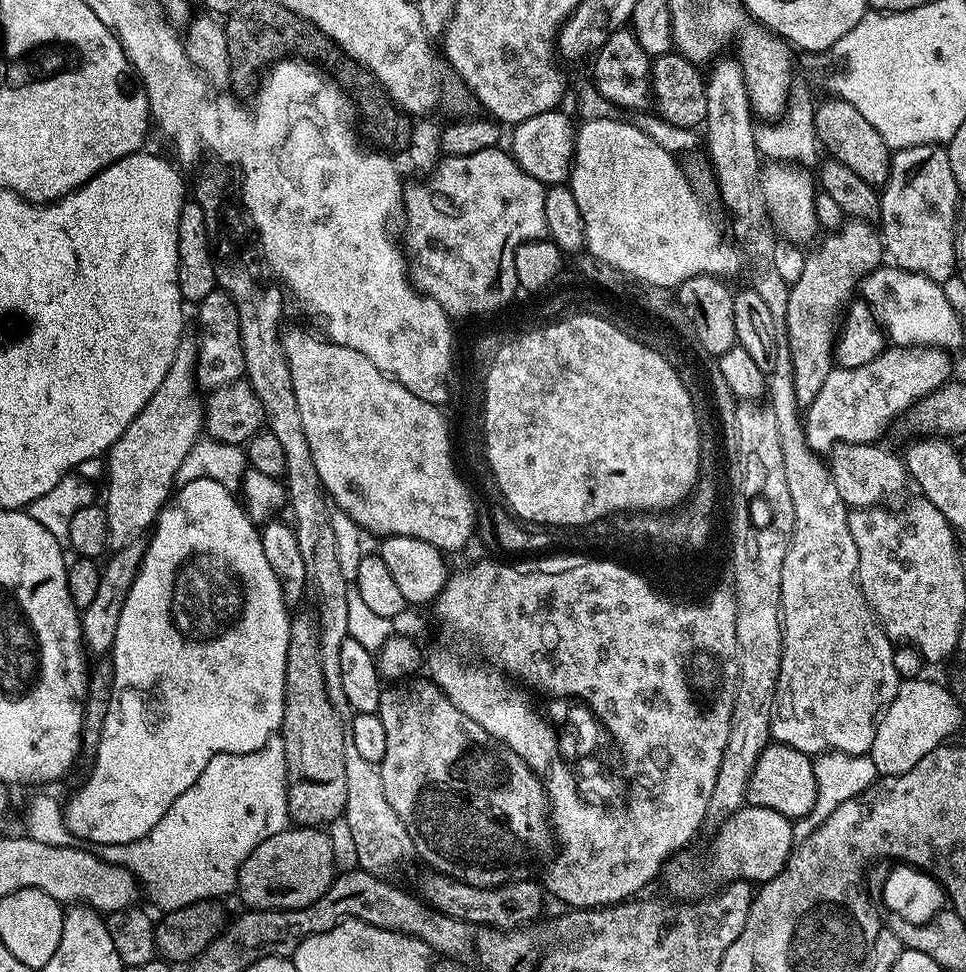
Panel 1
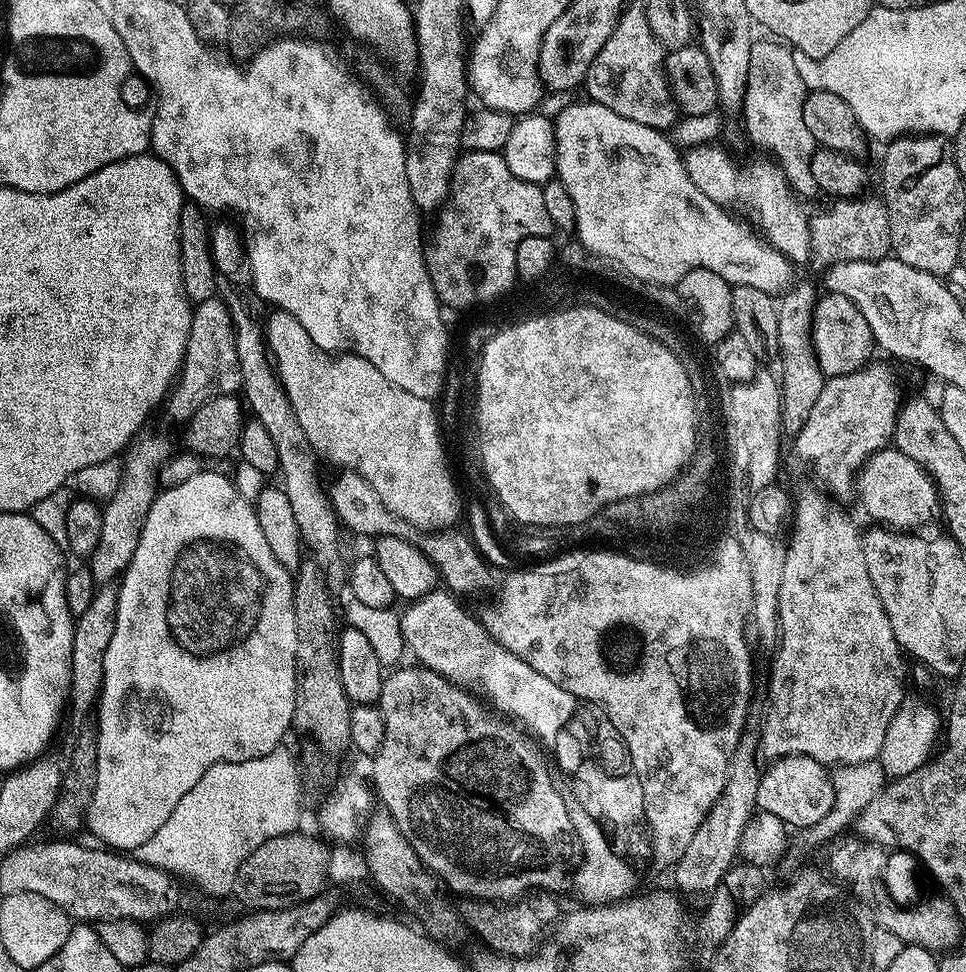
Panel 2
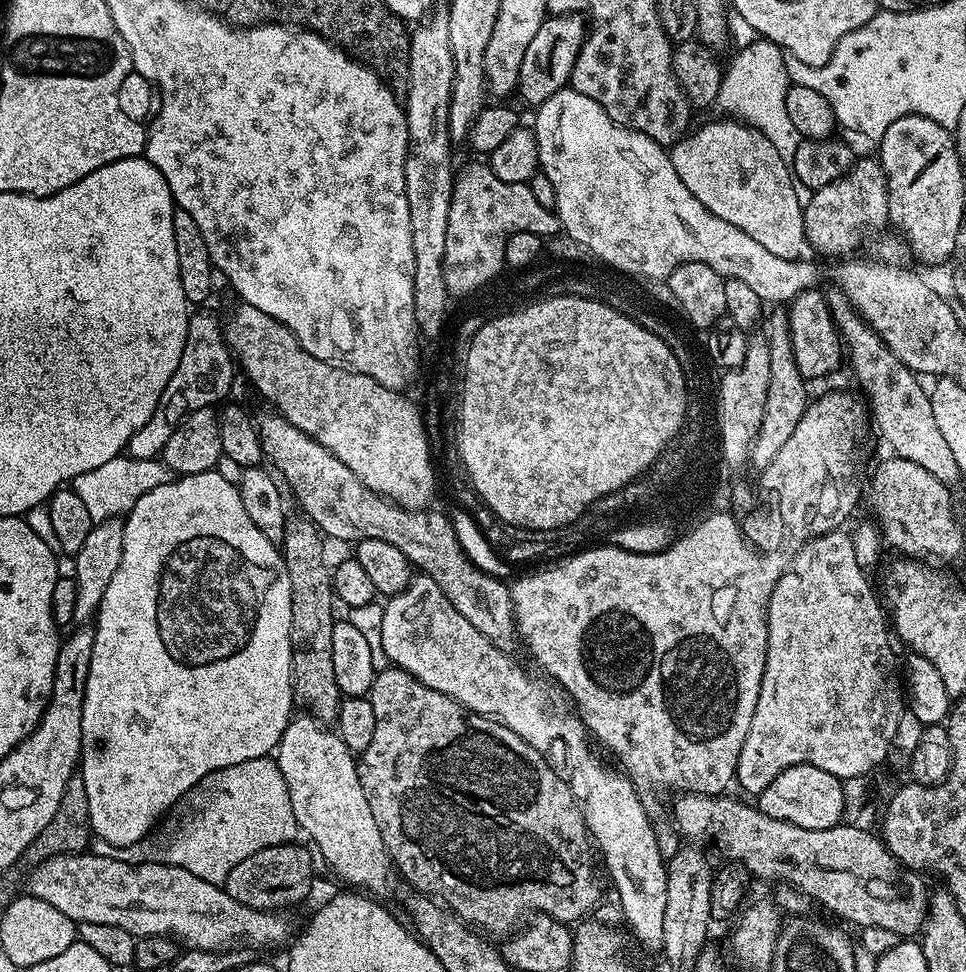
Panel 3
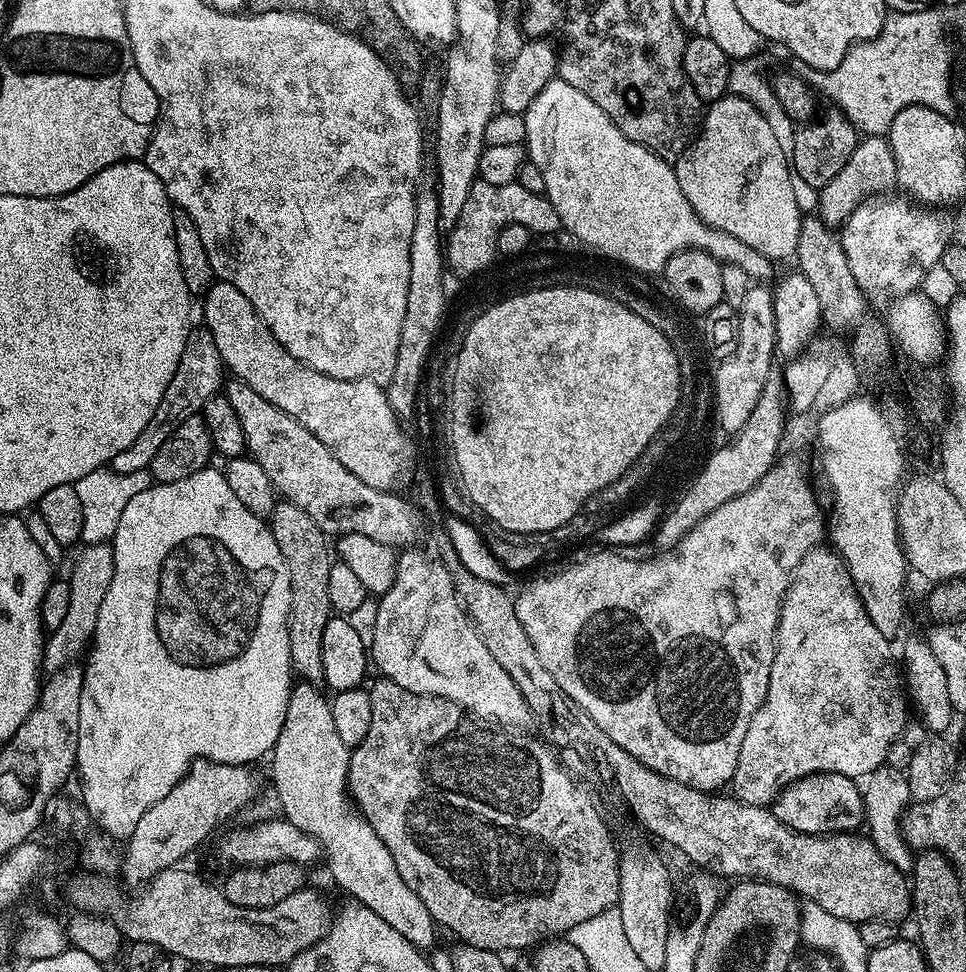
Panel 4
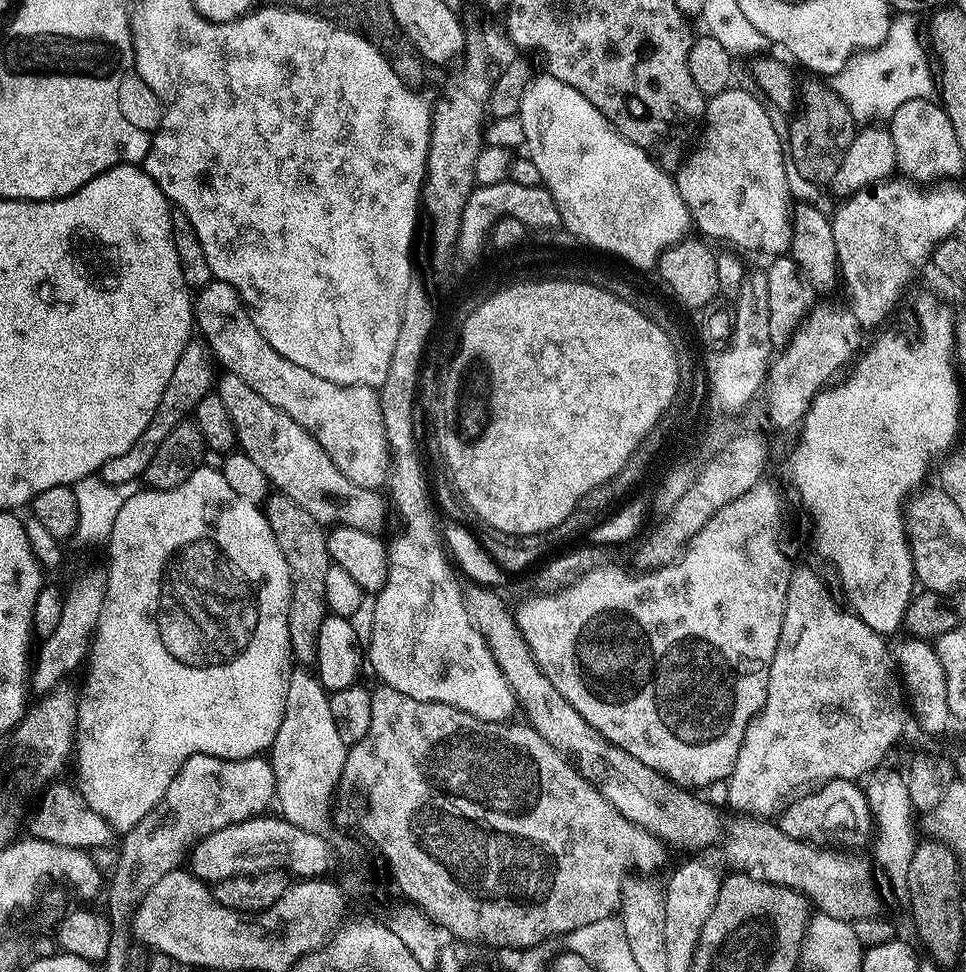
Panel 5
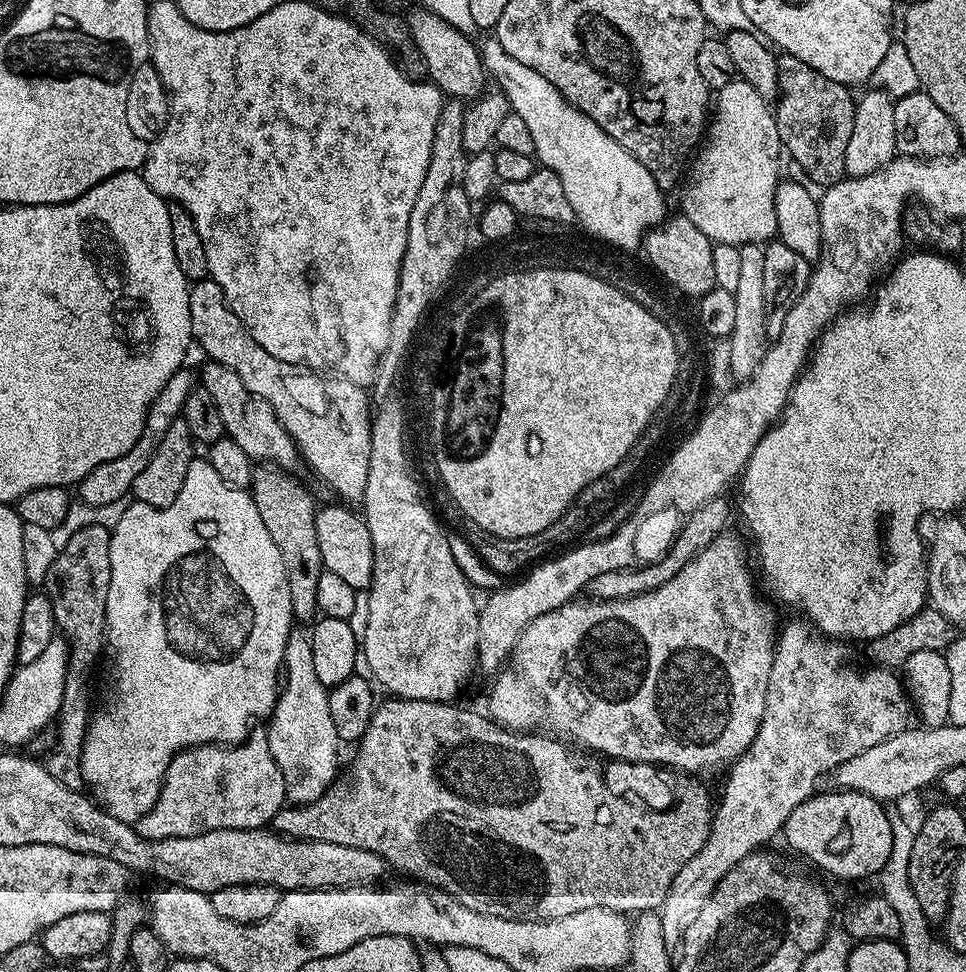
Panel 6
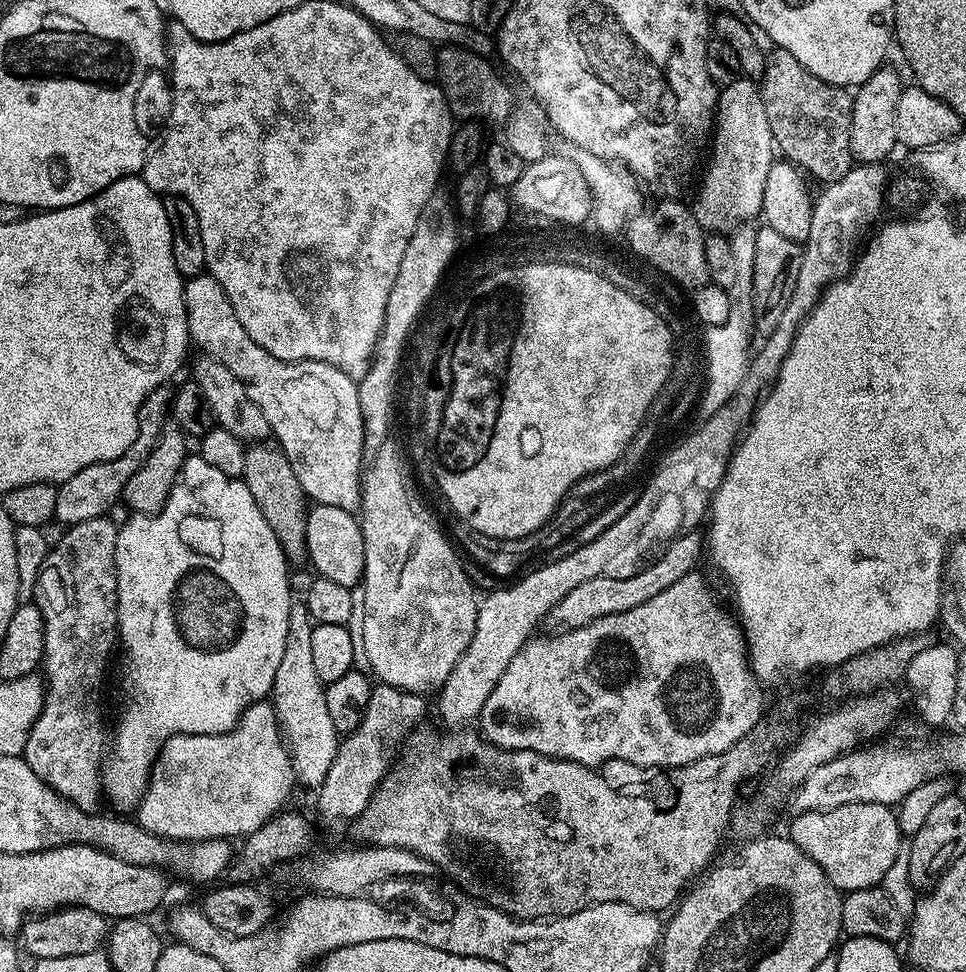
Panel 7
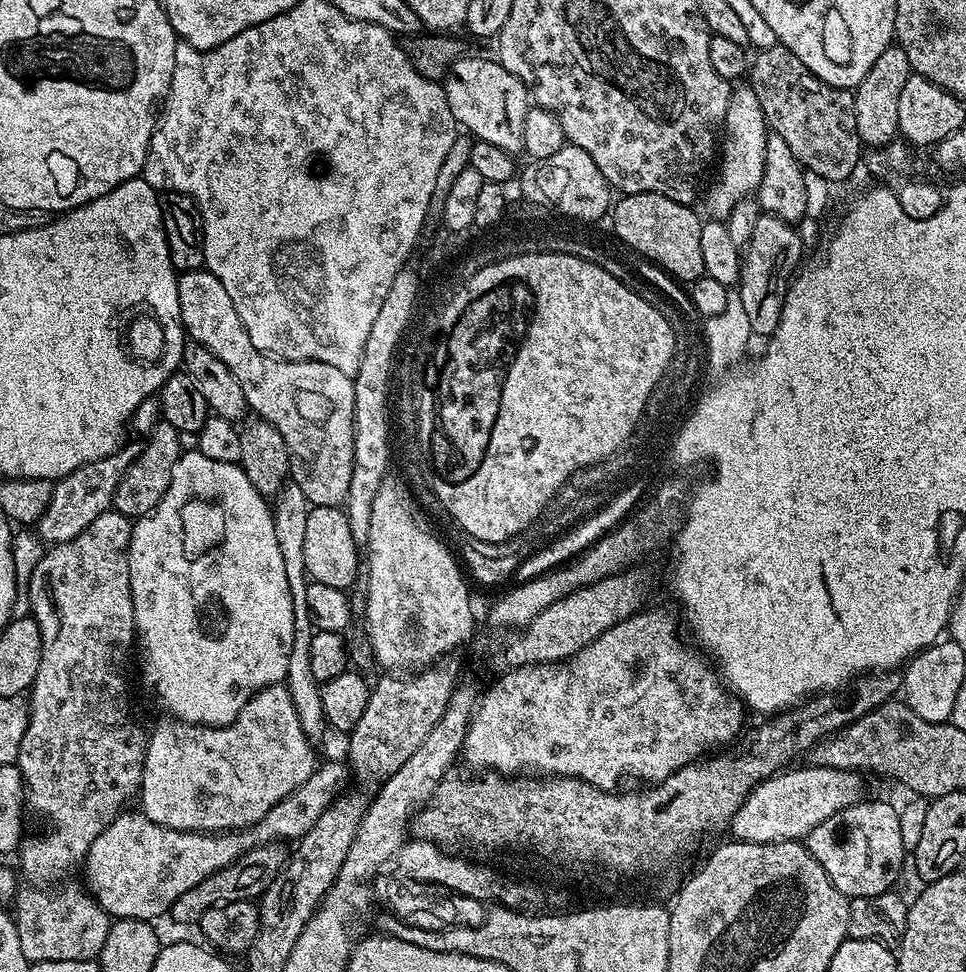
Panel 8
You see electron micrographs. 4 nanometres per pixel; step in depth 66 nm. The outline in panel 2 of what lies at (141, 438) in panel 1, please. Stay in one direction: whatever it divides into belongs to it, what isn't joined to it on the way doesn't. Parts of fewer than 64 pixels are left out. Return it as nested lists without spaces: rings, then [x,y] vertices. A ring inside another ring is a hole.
[[[148,436],[145,440],[139,440],[123,453],[120,485],[103,505],[102,534],[98,534],[98,544],[86,560],[86,567],[92,573],[93,581],[100,586],[119,577],[128,567],[134,546],[138,544],[140,527],[158,491],[158,469],[170,456],[168,444],[162,437]]]

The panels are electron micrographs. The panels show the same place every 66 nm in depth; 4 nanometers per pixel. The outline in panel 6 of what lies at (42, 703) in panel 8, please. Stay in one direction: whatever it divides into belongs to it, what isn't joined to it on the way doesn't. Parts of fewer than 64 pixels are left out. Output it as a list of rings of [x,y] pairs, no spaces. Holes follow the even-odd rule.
[[[91,524],[82,530],[78,530],[57,551],[54,558],[54,566],[50,566],[50,574],[46,581],[46,595],[50,598],[50,606],[54,608],[54,618],[59,635],[68,642],[68,673],[64,683],[64,697],[60,702],[60,711],[56,726],[56,745],[52,748],[52,753],[46,759],[48,772],[58,782],[62,782],[67,788],[77,790],[85,787],[84,775],[80,769],[80,759],[84,749],[84,739],[88,733],[88,722],[90,719],[90,708],[88,712],[88,675],[92,672],[92,667],[96,664],[96,659],[101,659],[106,648],[104,639],[104,627],[106,626],[106,594],[110,586],[110,538],[111,531],[103,528],[101,524]]]

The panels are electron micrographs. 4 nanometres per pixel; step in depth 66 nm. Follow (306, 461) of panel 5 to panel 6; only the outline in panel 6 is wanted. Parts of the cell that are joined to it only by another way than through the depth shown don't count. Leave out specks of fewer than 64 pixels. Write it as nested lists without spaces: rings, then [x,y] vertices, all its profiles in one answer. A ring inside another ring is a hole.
[[[208,360],[205,365],[204,369],[199,369],[198,384],[206,390],[206,394],[210,394],[210,398],[214,398],[214,406],[218,406],[218,414],[222,417],[225,437],[238,442],[238,446],[246,450],[253,462],[271,462],[277,468],[295,469],[296,460],[298,464],[297,446],[272,407],[246,390],[246,386],[238,378],[238,374],[230,370],[230,366],[222,366],[216,360]]]

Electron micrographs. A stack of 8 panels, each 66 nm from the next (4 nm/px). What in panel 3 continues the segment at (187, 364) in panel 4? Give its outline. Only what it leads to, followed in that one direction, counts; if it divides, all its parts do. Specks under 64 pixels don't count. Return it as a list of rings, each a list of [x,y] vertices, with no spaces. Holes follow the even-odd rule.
[[[196,310],[189,315],[186,346],[182,350],[178,370],[174,370],[174,378],[166,382],[166,390],[162,390],[162,398],[150,422],[146,422],[146,426],[130,438],[126,452],[133,460],[157,459],[163,453],[166,442],[170,442],[170,434],[174,434],[176,425],[194,410],[219,405],[219,400],[231,390],[236,372],[238,376],[232,350],[224,340],[221,317],[204,311],[208,310]]]

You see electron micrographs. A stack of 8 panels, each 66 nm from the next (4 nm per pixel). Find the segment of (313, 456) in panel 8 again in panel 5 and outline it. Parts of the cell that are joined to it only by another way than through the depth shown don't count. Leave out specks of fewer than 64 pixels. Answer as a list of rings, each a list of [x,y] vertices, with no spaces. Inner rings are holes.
[[[213,278],[195,293],[194,324],[215,363],[219,367],[221,364],[224,372],[238,374],[250,390],[262,394],[266,402],[290,414],[298,426],[315,436],[334,466],[354,486],[376,490],[385,483],[390,458],[377,389],[326,382],[326,378],[318,378],[310,370],[302,370],[302,366],[294,366],[294,362],[282,358],[252,325],[252,317],[238,293],[221,280]]]

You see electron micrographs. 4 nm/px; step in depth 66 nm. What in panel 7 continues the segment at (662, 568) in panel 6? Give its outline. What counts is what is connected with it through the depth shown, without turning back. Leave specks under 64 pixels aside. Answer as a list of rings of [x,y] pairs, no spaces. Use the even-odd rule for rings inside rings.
[[[685,531],[674,541],[665,547],[651,563],[645,565],[640,572],[630,578],[608,578],[596,577],[587,579],[586,582],[579,583],[570,594],[564,598],[546,617],[547,623],[557,624],[555,627],[560,630],[570,628],[581,628],[598,618],[606,618],[606,614],[618,614],[622,610],[634,610],[634,606],[642,606],[642,602],[650,602],[650,598],[655,598],[662,594],[662,590],[674,586],[678,578],[689,575],[696,564],[696,559],[702,556],[706,544],[699,531]]]

